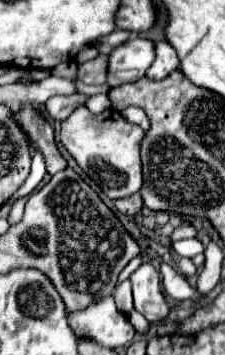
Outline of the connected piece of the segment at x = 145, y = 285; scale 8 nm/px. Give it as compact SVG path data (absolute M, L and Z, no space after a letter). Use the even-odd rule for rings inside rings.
M142 263L132 275L132 293L134 293L134 309L140 311L150 323L158 323L166 319L168 305L160 285L160 273L152 267L152 263Z

